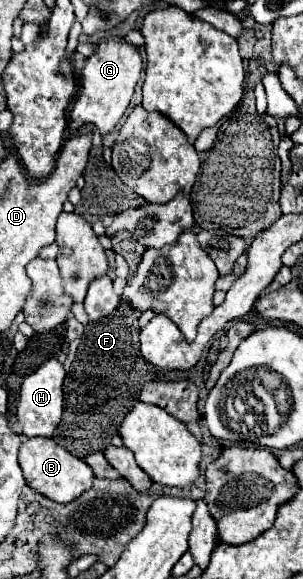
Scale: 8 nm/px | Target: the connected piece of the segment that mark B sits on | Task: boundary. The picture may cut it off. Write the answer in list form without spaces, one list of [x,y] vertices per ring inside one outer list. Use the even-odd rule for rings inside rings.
[[[48,437],[26,439],[22,443],[22,447],[20,447],[18,463],[20,463],[22,471],[24,471],[26,483],[34,491],[38,491],[38,493],[42,493],[42,495],[46,495],[46,497],[50,497],[54,501],[60,501],[60,503],[74,501],[82,493],[86,493],[92,487],[92,481],[96,479],[92,467],[86,461],[74,457],[72,453],[68,453],[64,447],[60,447],[58,443],[54,443]]]

